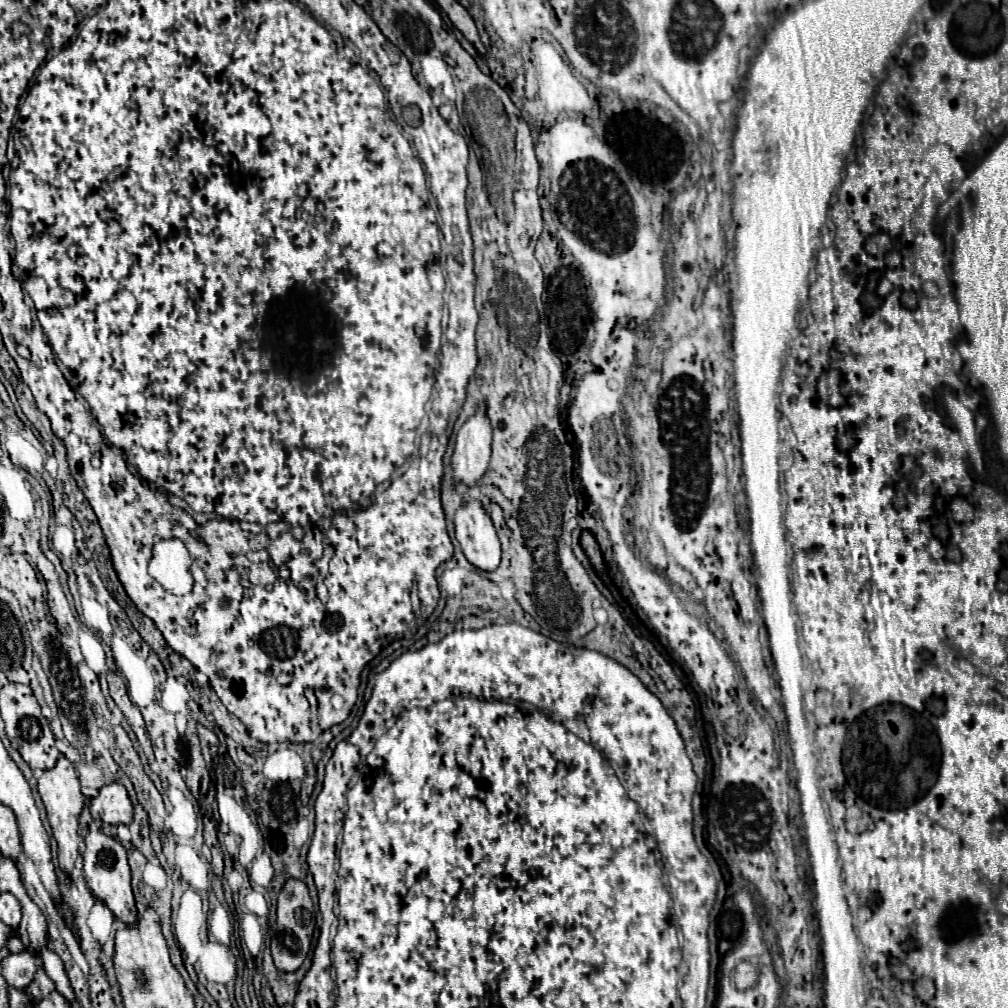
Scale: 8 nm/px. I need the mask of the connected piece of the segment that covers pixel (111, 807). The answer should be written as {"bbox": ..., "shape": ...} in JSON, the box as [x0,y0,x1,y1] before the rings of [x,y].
{"bbox":[90,784,132,824],"shape":[[[108,784],[100,788],[100,794],[92,800],[90,812],[106,824],[130,824],[132,822],[132,802],[122,784]]]}

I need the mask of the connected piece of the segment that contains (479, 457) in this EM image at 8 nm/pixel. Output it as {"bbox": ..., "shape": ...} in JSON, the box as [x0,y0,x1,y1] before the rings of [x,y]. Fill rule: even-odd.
{"bbox":[452,402,492,486],"shape":[[[484,402],[476,412],[462,424],[456,436],[456,448],[452,456],[454,478],[466,486],[474,486],[486,472],[490,462],[492,426],[486,414]]]}

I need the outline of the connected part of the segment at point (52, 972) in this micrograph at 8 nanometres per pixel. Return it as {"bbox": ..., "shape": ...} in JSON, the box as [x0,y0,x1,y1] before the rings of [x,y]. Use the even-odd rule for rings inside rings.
{"bbox":[40,942,74,1000],"shape":[[[46,942],[46,944],[42,946],[42,950],[40,950],[40,958],[42,958],[42,968],[44,968],[44,972],[46,972],[48,978],[54,982],[56,990],[58,990],[62,996],[68,996],[68,1000],[74,1000],[74,990],[72,990],[70,980],[68,980],[68,976],[66,976],[66,972],[64,972],[64,964],[62,964],[60,956],[58,956],[54,950],[50,950],[50,944],[48,944],[48,942]]]}

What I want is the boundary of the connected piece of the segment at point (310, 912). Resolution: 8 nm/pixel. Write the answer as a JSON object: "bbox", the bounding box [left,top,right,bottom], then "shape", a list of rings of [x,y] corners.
{"bbox":[272,878,316,972],"shape":[[[288,878],[284,888],[278,894],[278,920],[276,920],[276,934],[272,936],[272,958],[278,970],[284,972],[294,972],[296,968],[302,966],[310,952],[310,940],[314,934],[316,918],[314,918],[314,904],[308,894],[308,886],[302,880]]]}

